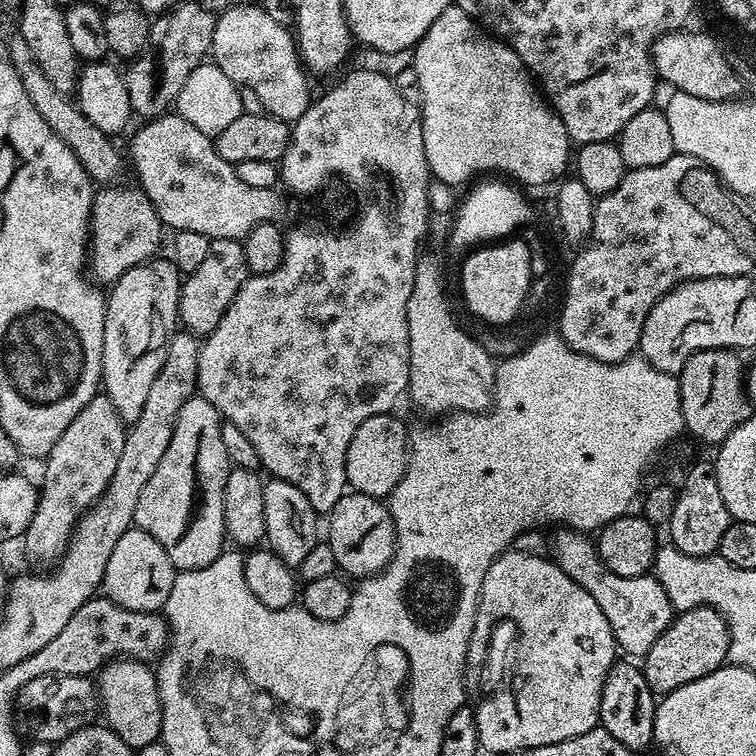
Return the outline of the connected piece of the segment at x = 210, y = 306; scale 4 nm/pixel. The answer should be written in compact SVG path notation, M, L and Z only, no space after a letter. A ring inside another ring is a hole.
M230 238L212 240L206 262L202 262L198 270L189 272L183 277L180 286L179 323L197 338L210 335L218 326L218 322L222 322L222 314L226 314L230 302L234 302L238 290L242 290L249 275L244 245L241 241Z

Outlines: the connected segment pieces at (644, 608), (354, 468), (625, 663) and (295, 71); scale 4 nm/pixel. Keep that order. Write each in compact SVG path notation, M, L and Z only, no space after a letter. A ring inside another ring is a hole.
M557 527L550 536L551 559L565 572L594 602L598 602L602 614L606 614L606 622L610 622L610 630L616 639L617 649L625 657L643 658L658 642L658 634L670 626L674 615L674 607L666 590L662 588L655 576L619 576L614 574L602 562L596 552L595 543L577 528Z
M378 414L374 418L366 418L354 438L350 438L350 450L346 450L346 478L348 488L354 492L361 492L367 496L387 498L391 496L394 486L404 477L404 471L408 465L408 454L410 451L410 432L396 414Z
M628 658L617 659L606 674L606 682L602 686L599 727L604 728L606 734L610 734L610 738L618 738L622 746L638 754L643 753L643 748L653 747L656 738L654 718L657 703L657 693L650 690L643 667Z
M245 2L217 15L210 56L226 78L256 95L260 103L257 105L269 116L294 122L306 114L314 99L313 93L308 93L310 76L300 59L293 33L285 25L274 22L274 18L255 3Z

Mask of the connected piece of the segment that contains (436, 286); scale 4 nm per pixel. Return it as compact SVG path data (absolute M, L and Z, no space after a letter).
M421 255L416 262L414 290L408 303L408 333L410 334L410 378L407 395L420 408L436 414L454 412L482 412L492 407L496 390L496 364L493 357L471 337L463 327L456 325L448 300L444 297L444 284L440 281L440 268L428 257Z

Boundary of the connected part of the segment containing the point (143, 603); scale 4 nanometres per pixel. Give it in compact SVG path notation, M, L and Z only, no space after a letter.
M133 526L126 530L126 534L122 534L122 538L118 538L118 546L114 546L110 553L102 588L107 599L126 610L160 612L166 598L170 598L170 586L174 586L177 571L164 547L150 534L146 534L146 530Z

